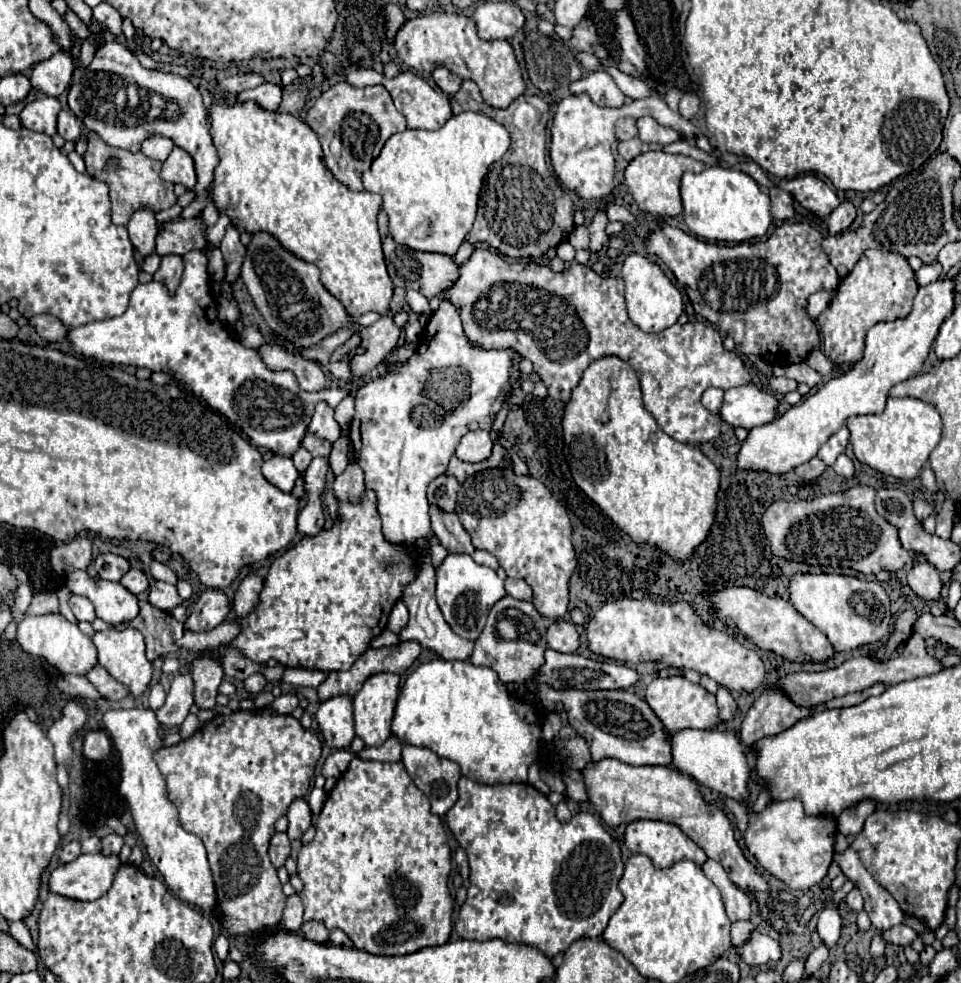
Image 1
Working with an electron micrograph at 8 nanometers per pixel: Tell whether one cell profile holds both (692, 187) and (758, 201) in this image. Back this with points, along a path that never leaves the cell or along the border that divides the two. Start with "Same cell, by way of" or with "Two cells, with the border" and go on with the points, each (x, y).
Same cell, by way of (693, 191), (712, 203), (741, 209)

